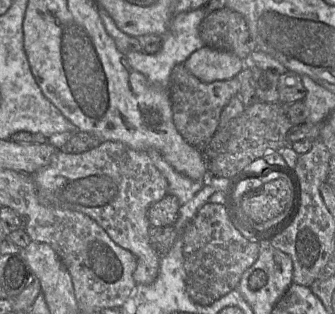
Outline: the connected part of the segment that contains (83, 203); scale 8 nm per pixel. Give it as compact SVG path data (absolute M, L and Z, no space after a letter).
M118 141L101 142L97 147L78 154L57 150L50 163L35 172L32 178L44 201L54 207L77 211L89 216L106 231L115 244L135 256L137 266L133 278L137 285L150 285L155 281L161 257L150 244L151 225L147 212L154 203L167 194L168 183L147 152L131 149Z

